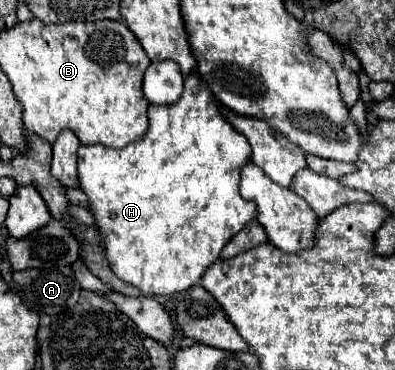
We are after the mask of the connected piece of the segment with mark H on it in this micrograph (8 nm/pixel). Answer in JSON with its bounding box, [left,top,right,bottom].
[77,76,257,296]

